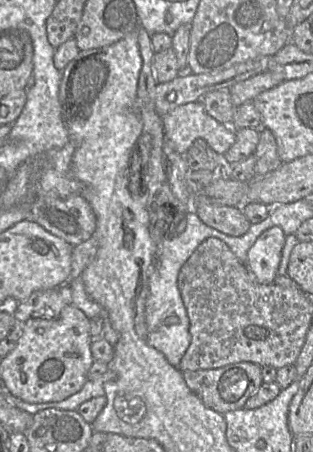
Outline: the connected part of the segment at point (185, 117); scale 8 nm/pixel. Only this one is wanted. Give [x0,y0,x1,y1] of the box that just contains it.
[162,101,236,155]

